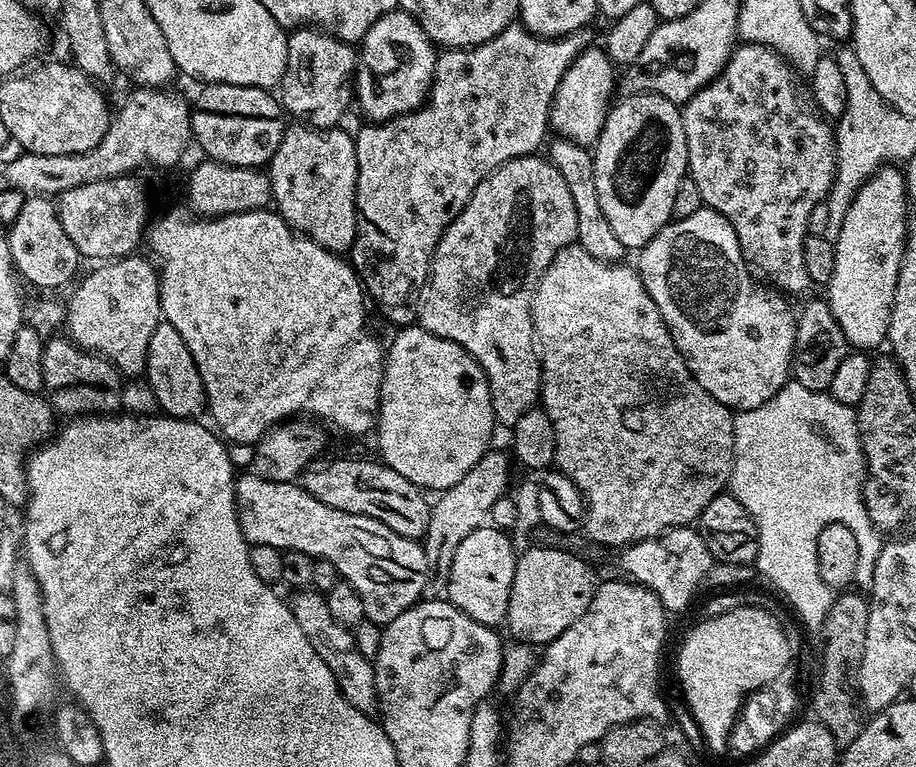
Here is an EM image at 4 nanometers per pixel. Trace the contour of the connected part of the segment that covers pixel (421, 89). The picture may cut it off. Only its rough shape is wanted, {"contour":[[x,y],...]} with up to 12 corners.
{"contour":[[409,12],[358,48],[354,100],[372,122],[416,111],[437,55]]}

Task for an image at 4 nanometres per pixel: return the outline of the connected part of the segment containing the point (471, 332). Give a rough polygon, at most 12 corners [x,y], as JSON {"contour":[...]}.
{"contour":[[540,154],[470,194],[419,327],[474,357],[497,425],[540,400],[532,295],[578,213]]}

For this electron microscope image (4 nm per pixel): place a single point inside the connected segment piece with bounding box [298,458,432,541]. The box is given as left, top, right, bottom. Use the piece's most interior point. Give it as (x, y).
(369, 487)

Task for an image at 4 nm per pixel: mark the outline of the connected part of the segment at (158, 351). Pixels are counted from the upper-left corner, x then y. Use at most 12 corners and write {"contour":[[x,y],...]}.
{"contour":[[167,322],[150,334],[146,383],[161,413],[203,417],[198,366]]}

